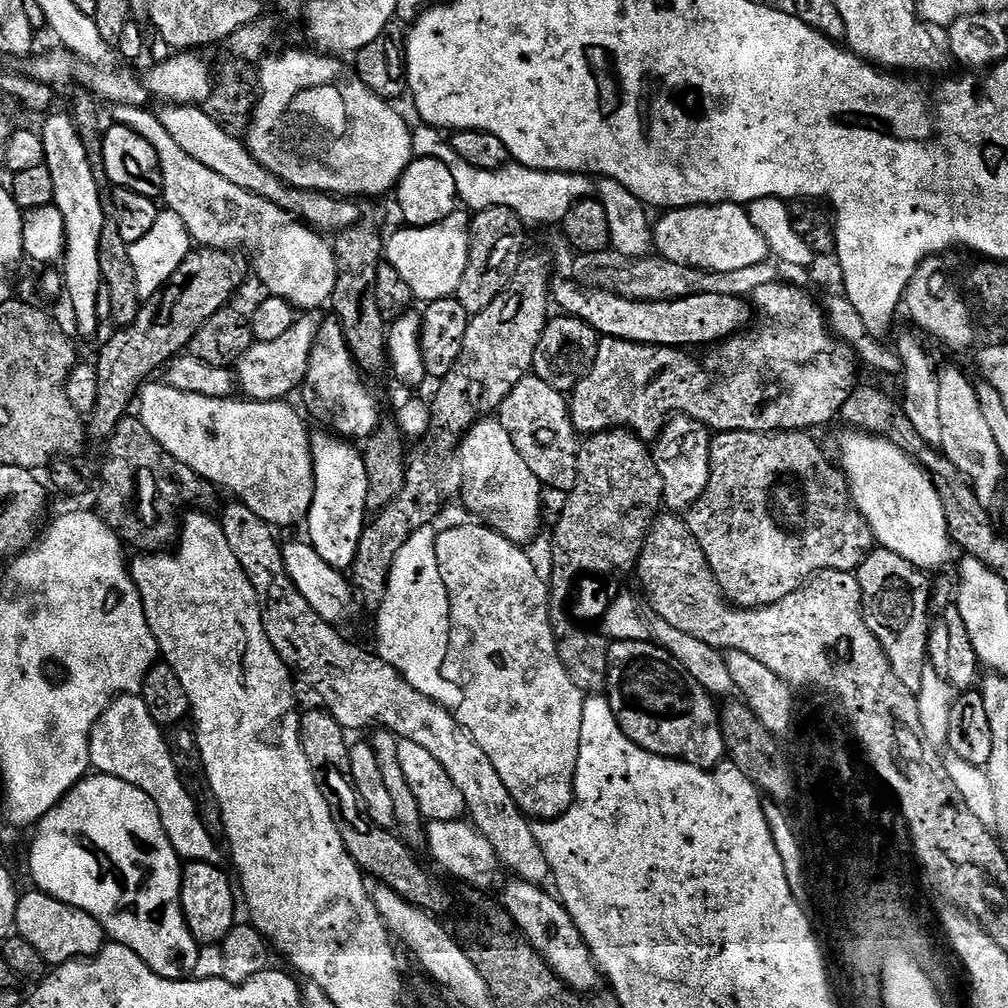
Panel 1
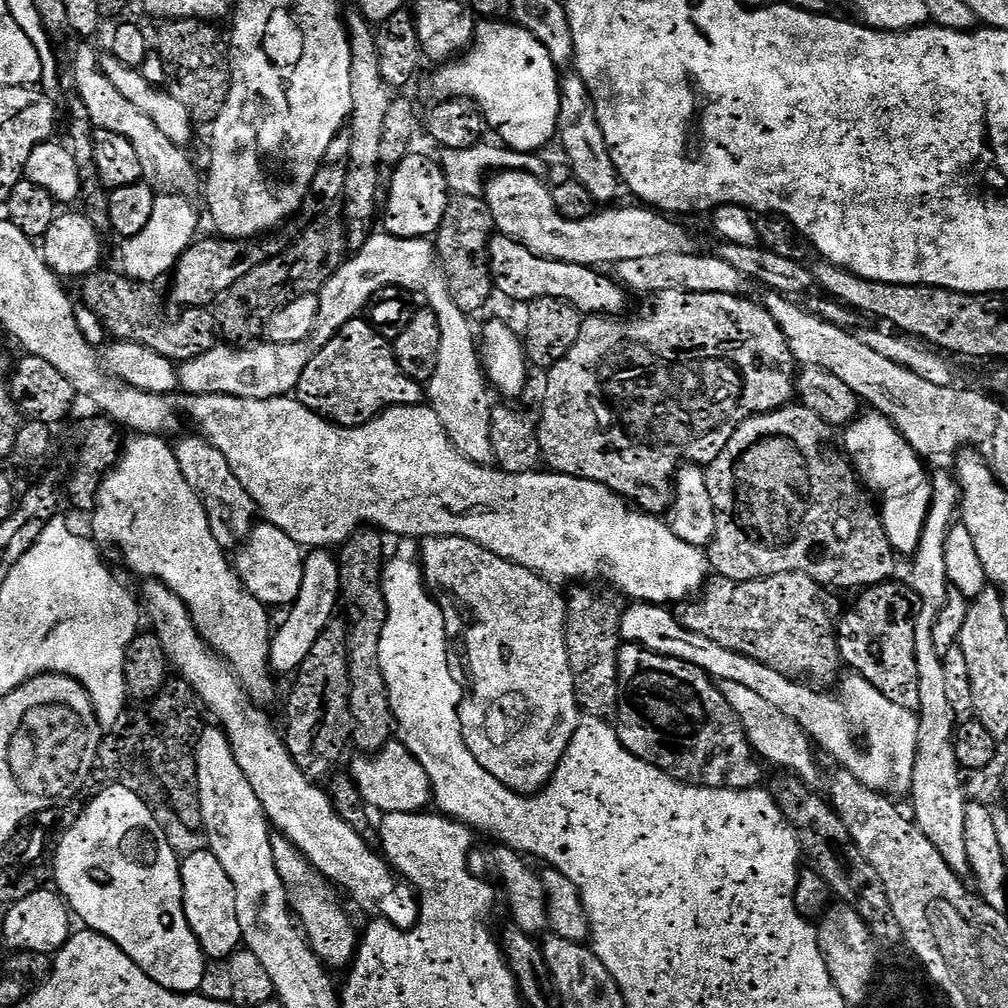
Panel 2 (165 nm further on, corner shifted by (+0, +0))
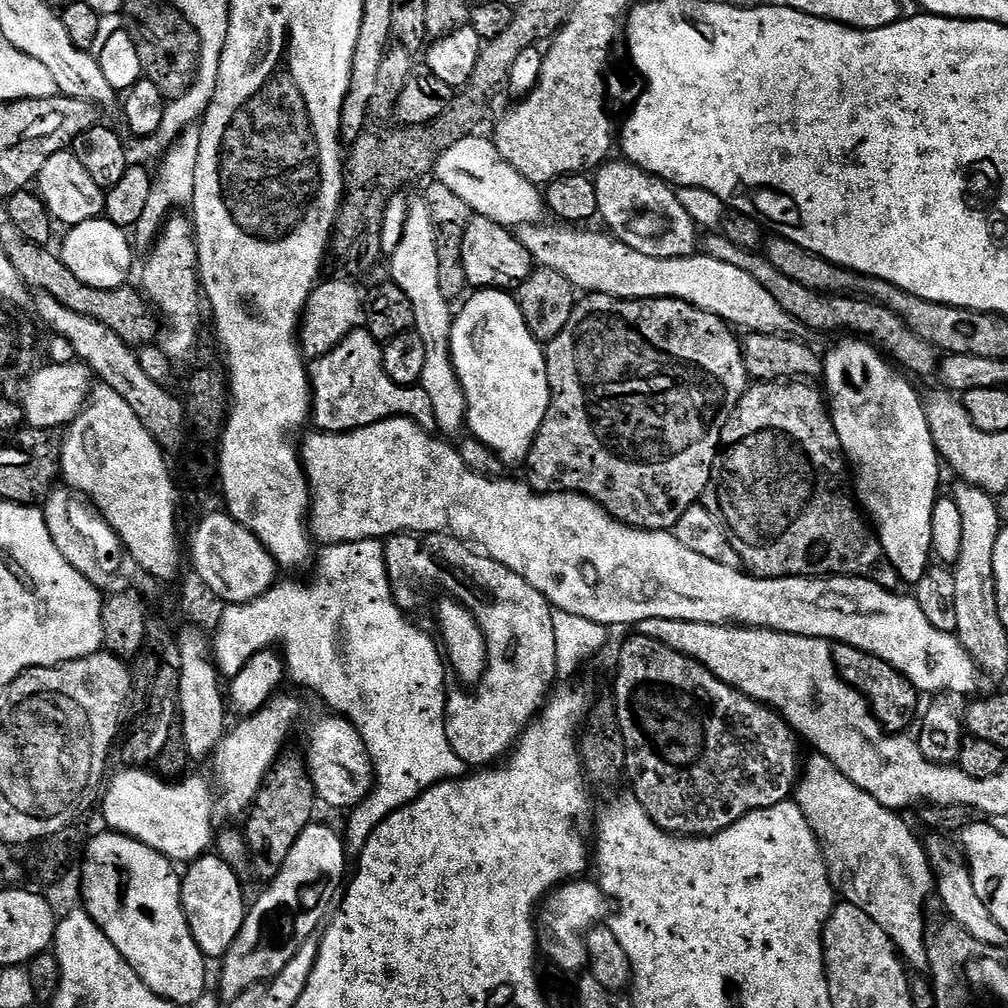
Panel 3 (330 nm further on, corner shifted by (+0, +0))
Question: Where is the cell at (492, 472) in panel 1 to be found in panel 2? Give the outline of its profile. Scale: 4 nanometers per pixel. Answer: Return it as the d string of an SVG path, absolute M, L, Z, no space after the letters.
M436 274L429 279L427 292L427 307L438 318L438 330L442 330L442 342L438 346L438 366L426 384L427 403L436 411L438 422L442 422L448 439L463 456L470 458L475 464L491 465L494 459L490 424L494 400L482 367L477 333L476 336L472 333L469 313L454 306L454 298L450 298L448 283L443 275Z

